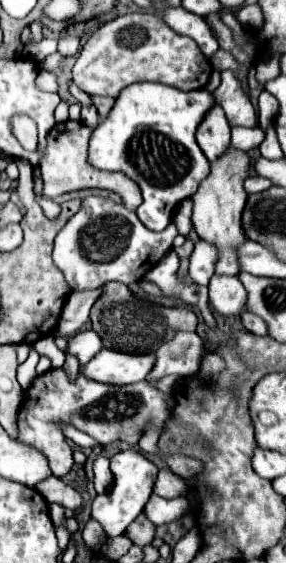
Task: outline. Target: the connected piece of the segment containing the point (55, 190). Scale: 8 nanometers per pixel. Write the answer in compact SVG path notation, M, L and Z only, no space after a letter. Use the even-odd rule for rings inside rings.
M66 121L60 125L54 125L54 129L48 133L48 145L46 145L46 153L40 161L40 171L42 171L42 179L44 179L44 195L46 197L58 197L62 193L68 191L76 191L76 189L86 189L86 187L96 187L96 189L108 189L114 191L122 197L124 205L134 211L140 203L142 203L142 195L138 185L134 185L134 181L130 177L126 177L124 173L114 173L114 171L102 171L96 169L88 163L88 141L92 137L94 129L84 125L82 121Z

